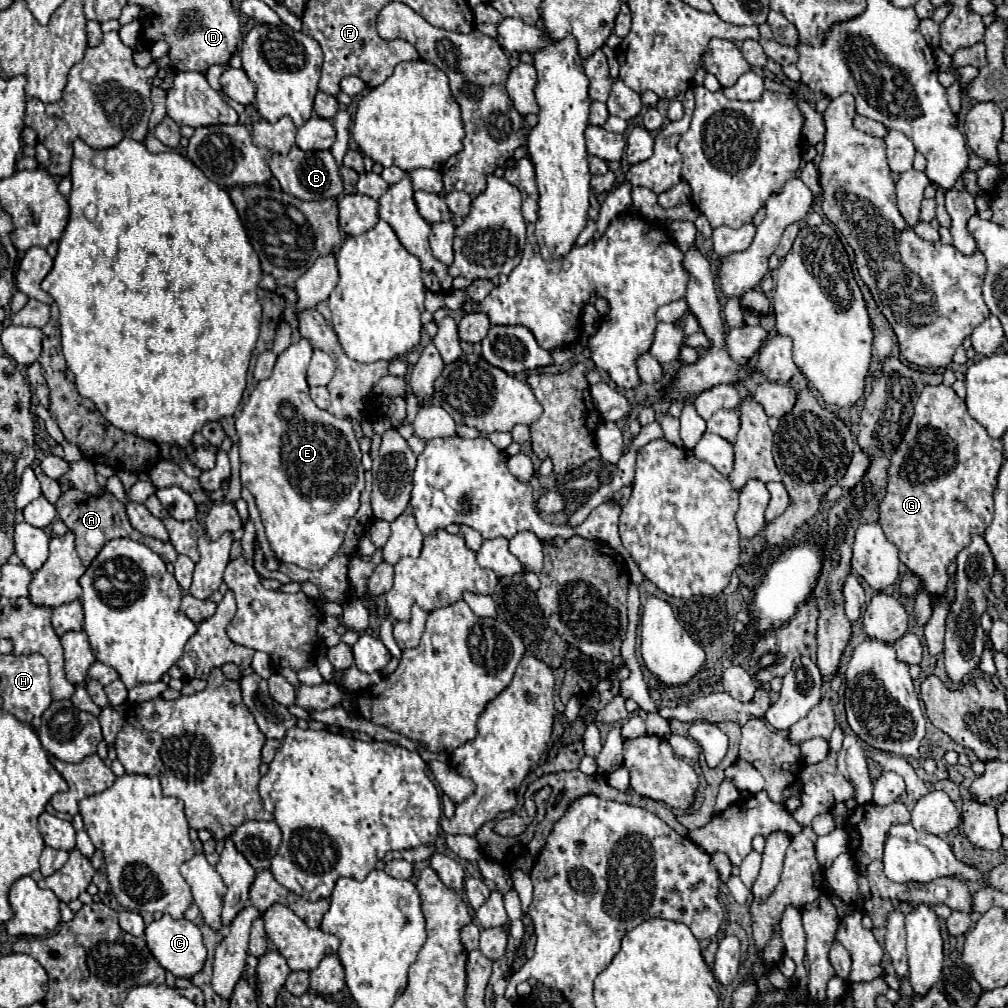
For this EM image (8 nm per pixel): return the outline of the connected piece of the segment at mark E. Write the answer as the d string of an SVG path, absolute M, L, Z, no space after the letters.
M300 339L300 343L290 345L278 355L272 375L258 383L248 403L242 407L242 415L236 419L236 433L240 437L240 481L254 495L266 527L270 549L282 563L294 563L298 567L318 571L340 549L348 521L360 507L360 493L364 491L364 467L352 423L346 419L336 419L332 413L318 409L310 399L306 383L306 367L310 357L312 345L306 339Z

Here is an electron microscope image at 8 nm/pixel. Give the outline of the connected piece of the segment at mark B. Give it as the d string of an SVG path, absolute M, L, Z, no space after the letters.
M292 147L288 155L274 153L270 159L270 169L274 177L280 181L282 191L294 195L302 201L320 201L320 199L336 199L342 193L340 167L334 161L330 151L302 151L300 147Z

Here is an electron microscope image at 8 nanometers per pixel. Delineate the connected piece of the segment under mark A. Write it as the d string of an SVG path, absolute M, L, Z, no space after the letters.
M70 487L68 491L62 493L62 497L56 503L58 515L64 521L64 525L76 535L76 549L78 555L82 559L82 563L88 567L92 563L92 559L98 555L100 547L110 541L110 539L118 539L118 537L130 537L134 541L144 543L144 535L140 535L128 521L126 515L126 505L120 503L112 493L104 491L100 497L92 497L88 493L82 493L76 487Z

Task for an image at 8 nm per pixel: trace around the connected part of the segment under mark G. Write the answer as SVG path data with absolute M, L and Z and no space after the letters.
M926 385L914 407L914 417L898 445L888 469L888 491L880 503L880 521L884 535L900 551L900 561L922 579L922 587L932 595L946 595L948 565L968 547L974 535L984 535L992 523L992 491L996 489L998 471L1004 463L1002 441L988 437L984 427L974 421L964 401L946 385Z

